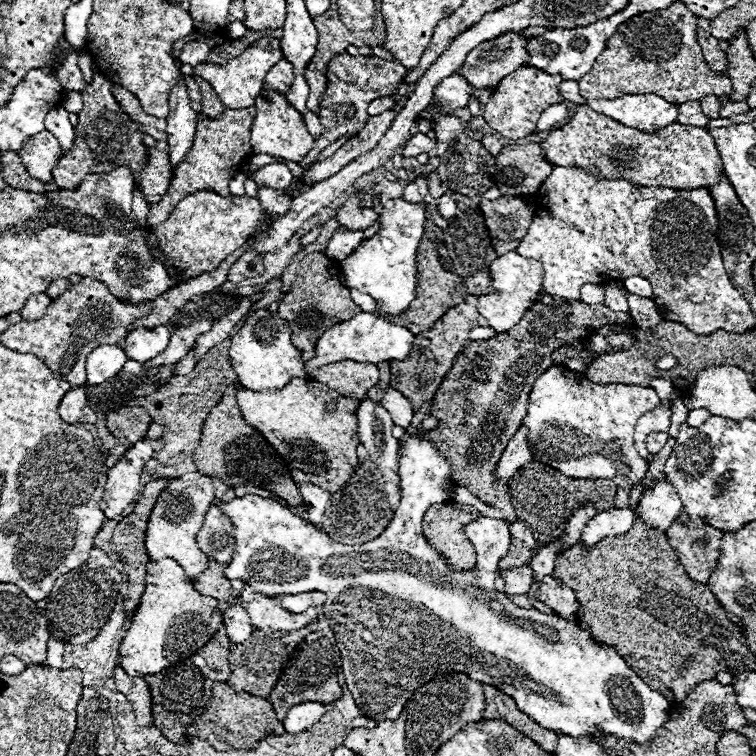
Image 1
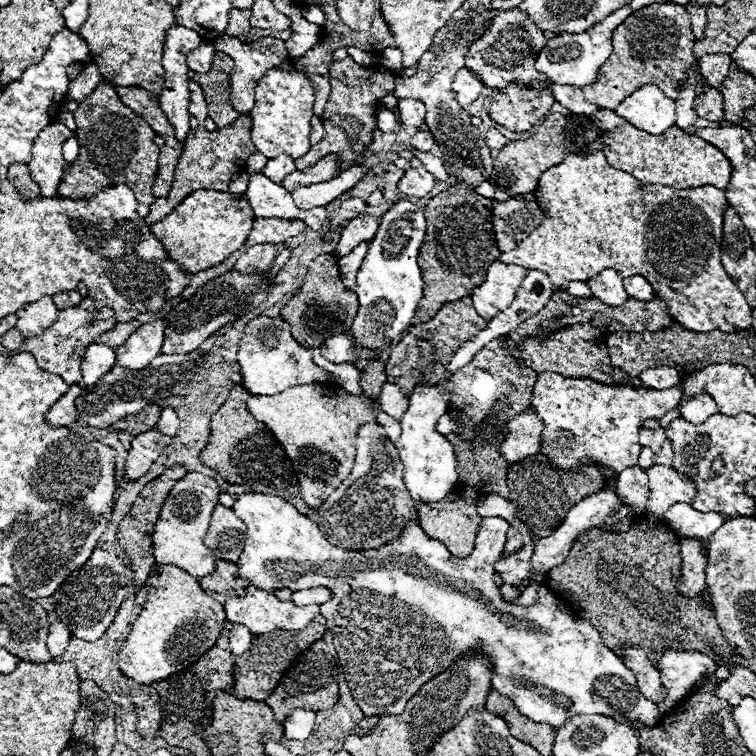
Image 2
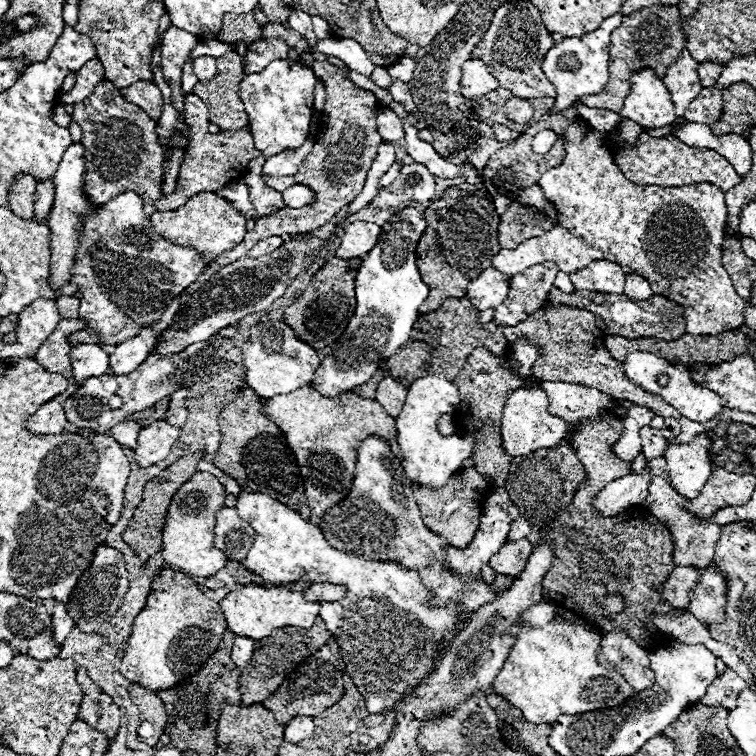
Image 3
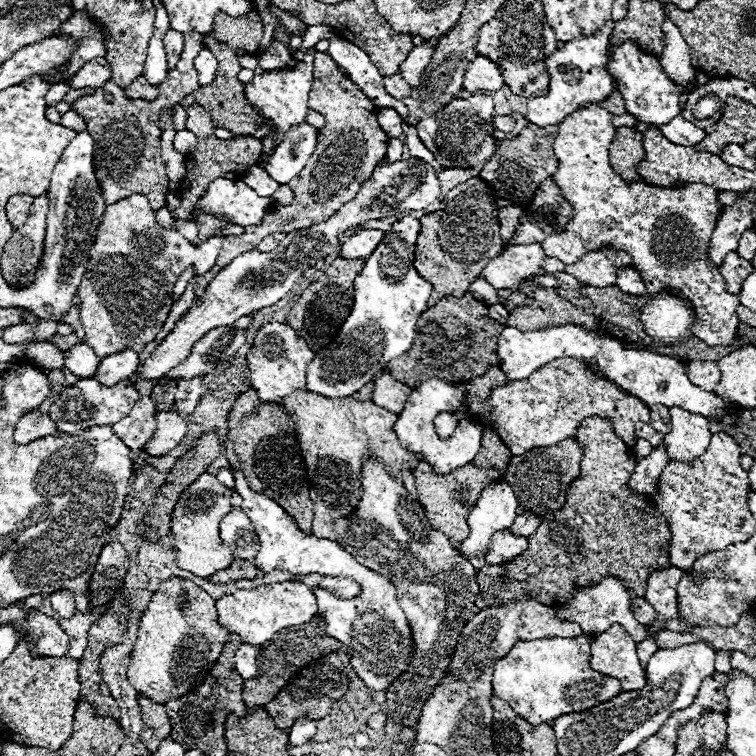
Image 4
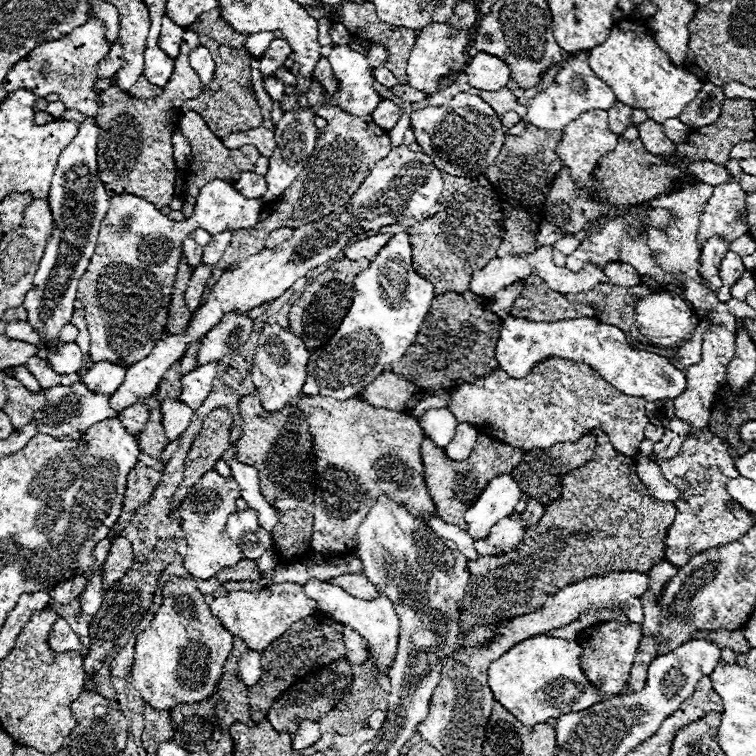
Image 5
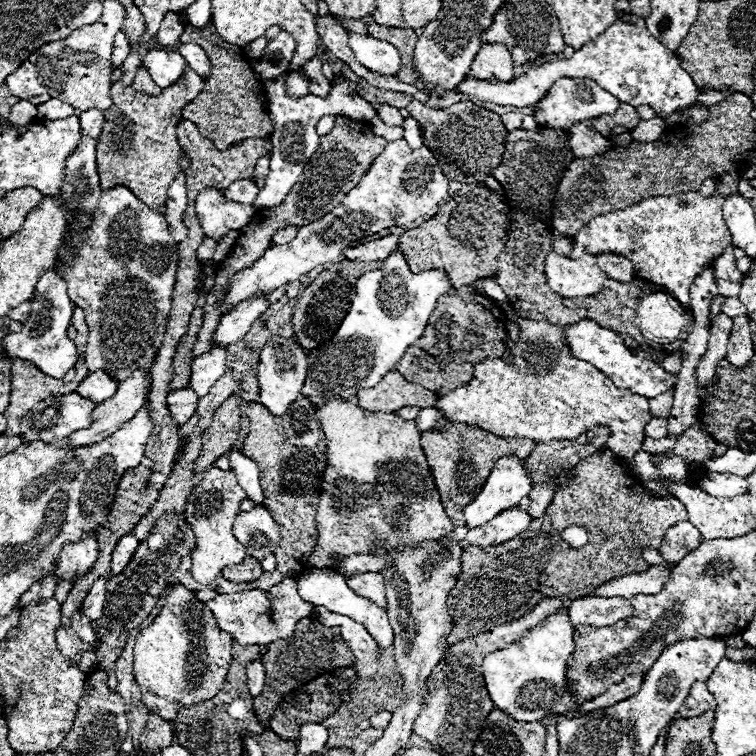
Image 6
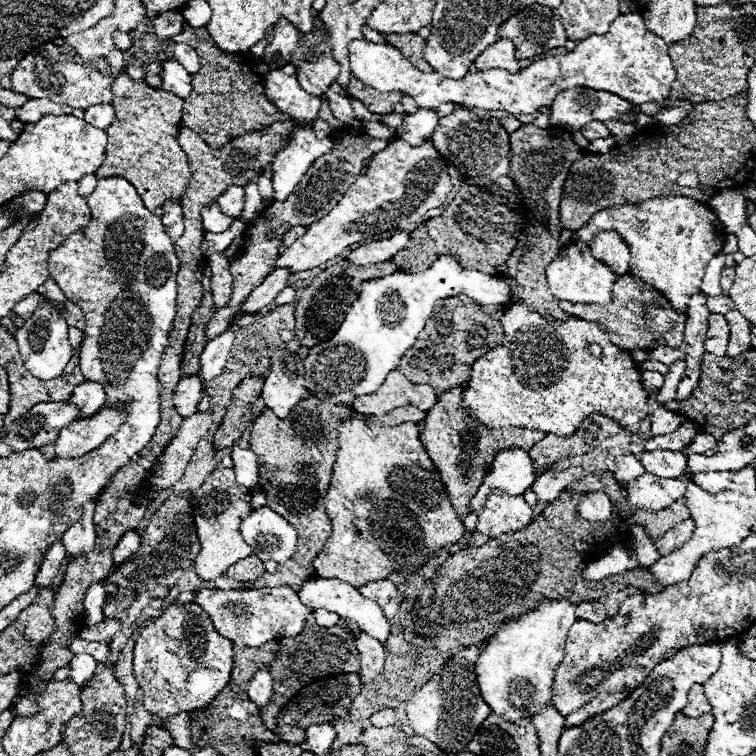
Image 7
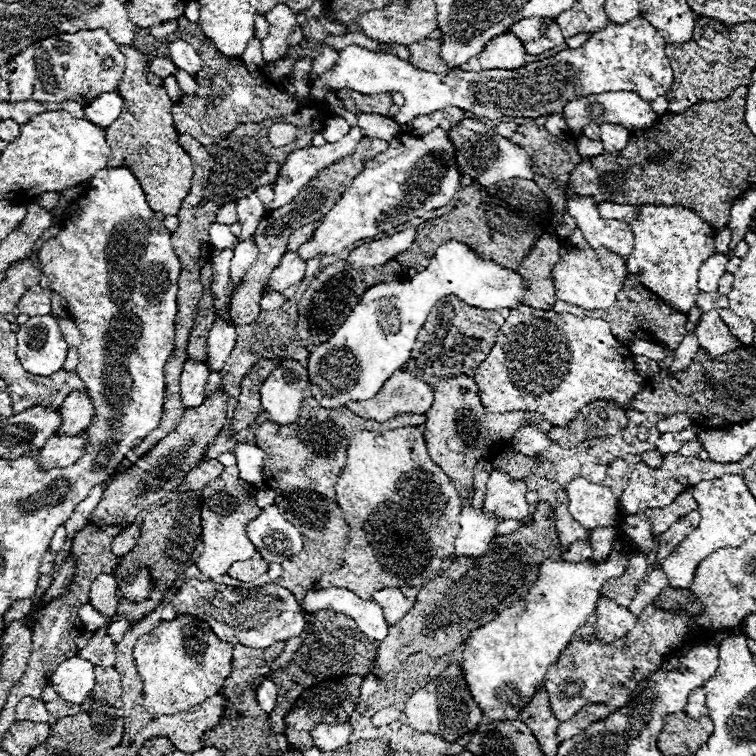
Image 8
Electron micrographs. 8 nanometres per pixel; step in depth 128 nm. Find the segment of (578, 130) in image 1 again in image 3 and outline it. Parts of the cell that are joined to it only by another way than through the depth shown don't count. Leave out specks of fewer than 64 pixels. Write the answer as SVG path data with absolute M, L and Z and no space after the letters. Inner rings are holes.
M642 132L640 138L638 138L638 146L634 146L634 148L628 146L628 148L620 150L614 156L614 162L622 170L622 174L628 180L636 182L636 184L654 184L654 186L664 186L664 188L680 188L680 186L688 186L688 184L708 182L708 184L718 186L722 192L728 192L738 182L742 182L742 176L738 176L734 172L734 168L730 166L730 162L726 162L724 156L720 156L718 152L714 152L710 148L684 146L672 134L654 138L646 132Z

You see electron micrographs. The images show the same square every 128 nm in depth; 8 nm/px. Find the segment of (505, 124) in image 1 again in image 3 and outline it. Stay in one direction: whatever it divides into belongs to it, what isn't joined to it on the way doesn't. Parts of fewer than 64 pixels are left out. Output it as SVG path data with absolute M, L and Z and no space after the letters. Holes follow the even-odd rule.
M510 98L504 106L504 112L510 120L514 120L518 124L526 124L534 116L534 108L530 106L528 100L522 100L522 98Z

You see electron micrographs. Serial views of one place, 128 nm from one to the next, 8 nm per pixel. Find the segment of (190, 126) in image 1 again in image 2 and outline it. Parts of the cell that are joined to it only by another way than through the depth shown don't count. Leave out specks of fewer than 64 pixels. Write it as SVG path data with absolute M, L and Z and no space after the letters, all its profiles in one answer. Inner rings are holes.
M174 26L166 32L166 40L164 40L164 56L162 56L162 66L164 66L164 86L160 92L160 106L166 112L170 124L176 130L176 138L184 144L186 134L190 132L190 112L188 112L188 100L190 100L190 90L188 90L188 66L186 66L186 54L190 54L190 50L194 50L194 46L200 46L202 38L198 36L198 32L182 28L182 26Z

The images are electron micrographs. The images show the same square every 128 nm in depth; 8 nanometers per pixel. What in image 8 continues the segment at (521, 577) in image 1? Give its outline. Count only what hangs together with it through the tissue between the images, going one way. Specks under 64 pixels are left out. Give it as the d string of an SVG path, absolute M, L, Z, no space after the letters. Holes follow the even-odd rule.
M494 470L486 484L484 510L500 516L502 520L524 520L530 514L526 492L524 480L512 480L508 474Z

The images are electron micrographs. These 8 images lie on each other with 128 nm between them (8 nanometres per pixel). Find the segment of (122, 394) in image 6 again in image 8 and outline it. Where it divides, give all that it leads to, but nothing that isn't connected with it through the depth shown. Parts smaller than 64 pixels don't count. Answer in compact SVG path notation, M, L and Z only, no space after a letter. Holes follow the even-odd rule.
M80 432L78 436L50 436L46 444L38 450L38 466L42 470L50 470L54 466L70 466L84 452L86 436Z

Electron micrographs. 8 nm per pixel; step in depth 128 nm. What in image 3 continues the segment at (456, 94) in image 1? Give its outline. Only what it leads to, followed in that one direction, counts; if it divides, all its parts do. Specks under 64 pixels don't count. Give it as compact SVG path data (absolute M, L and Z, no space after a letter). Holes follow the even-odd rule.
M470 60L462 66L462 80L460 80L460 92L466 98L474 96L484 96L492 90L496 90L500 84L498 80L490 74L484 62L480 60Z

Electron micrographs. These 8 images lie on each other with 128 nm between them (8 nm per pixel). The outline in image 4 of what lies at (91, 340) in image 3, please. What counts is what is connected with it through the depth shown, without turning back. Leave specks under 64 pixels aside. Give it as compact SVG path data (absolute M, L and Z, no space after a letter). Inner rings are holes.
M54 334L54 338L48 338L48 340L52 340L62 352L70 350L74 344L80 344L80 340L78 340L74 334L68 334L68 336L58 336L58 334Z

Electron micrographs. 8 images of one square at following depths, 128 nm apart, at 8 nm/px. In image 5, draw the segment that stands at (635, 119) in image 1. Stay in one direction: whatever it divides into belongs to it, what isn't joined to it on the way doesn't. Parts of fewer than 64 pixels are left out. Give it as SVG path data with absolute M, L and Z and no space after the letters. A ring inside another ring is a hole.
M632 16L618 20L610 30L608 40L588 50L588 64L594 74L614 90L618 102L646 110L648 118L660 124L668 118L678 118L686 104L702 90L702 82L688 70L674 66L666 52L652 40L648 28Z

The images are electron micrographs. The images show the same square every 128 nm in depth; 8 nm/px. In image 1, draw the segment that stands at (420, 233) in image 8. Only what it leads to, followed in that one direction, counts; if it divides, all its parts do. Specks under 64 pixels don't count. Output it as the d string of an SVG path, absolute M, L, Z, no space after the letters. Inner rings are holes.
M452 192L452 198L458 204L458 214L450 220L438 214L436 202L426 204L426 230L416 256L420 290L414 304L410 304L410 308L402 316L392 316L392 322L406 326L414 334L430 330L448 308L460 304L468 294L482 296L490 294L492 290L488 266L498 258L498 254L490 238L486 238L488 230L480 212L480 196L464 196Z

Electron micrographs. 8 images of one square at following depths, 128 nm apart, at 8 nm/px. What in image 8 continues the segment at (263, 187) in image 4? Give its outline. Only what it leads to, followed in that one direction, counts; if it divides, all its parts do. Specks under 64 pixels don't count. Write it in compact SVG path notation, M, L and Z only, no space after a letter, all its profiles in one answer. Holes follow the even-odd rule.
M228 202L226 206L222 206L218 212L216 212L216 222L222 222L226 226L232 226L238 222L238 216L236 216L236 202Z

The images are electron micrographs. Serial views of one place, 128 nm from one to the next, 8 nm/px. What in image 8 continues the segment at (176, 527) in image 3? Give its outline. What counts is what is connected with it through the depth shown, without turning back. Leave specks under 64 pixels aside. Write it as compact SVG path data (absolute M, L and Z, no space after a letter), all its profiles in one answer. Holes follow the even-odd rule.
M230 466L224 468L220 478L212 480L202 494L202 542L204 542L204 554L196 560L196 566L202 574L210 578L224 576L228 568L234 562L250 560L256 552L254 544L250 542L246 534L246 526L250 520L254 520L262 510L256 506L256 486L250 486L250 482L242 482L238 468Z

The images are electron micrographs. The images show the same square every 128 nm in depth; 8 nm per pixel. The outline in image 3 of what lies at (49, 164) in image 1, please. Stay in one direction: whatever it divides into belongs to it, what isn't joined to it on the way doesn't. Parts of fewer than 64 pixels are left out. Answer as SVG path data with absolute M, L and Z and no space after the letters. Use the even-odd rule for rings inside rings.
M52 180L40 182L36 186L36 196L34 196L34 218L38 218L40 222L48 220L52 204L54 204L54 184L52 184Z

